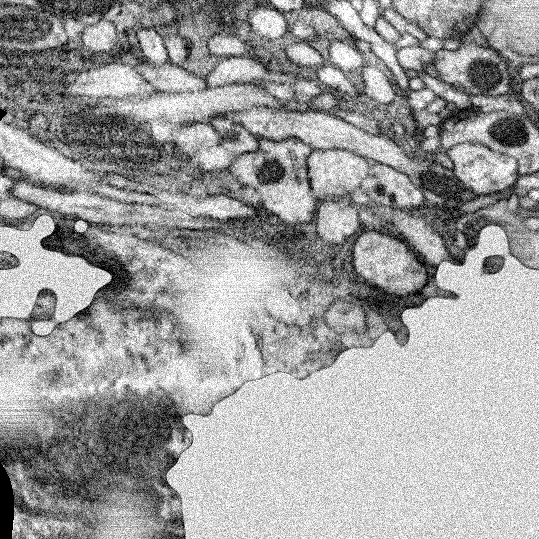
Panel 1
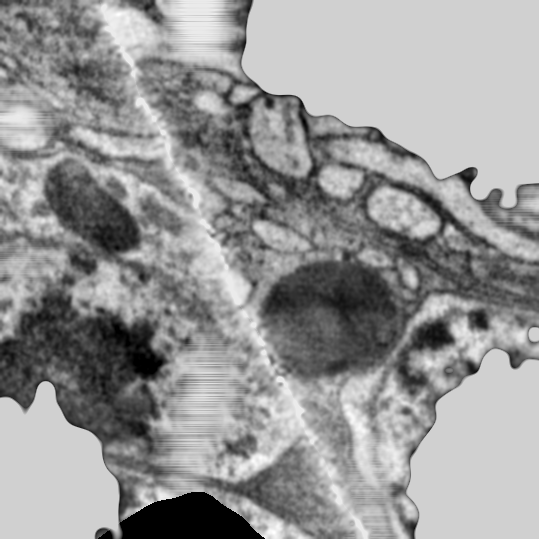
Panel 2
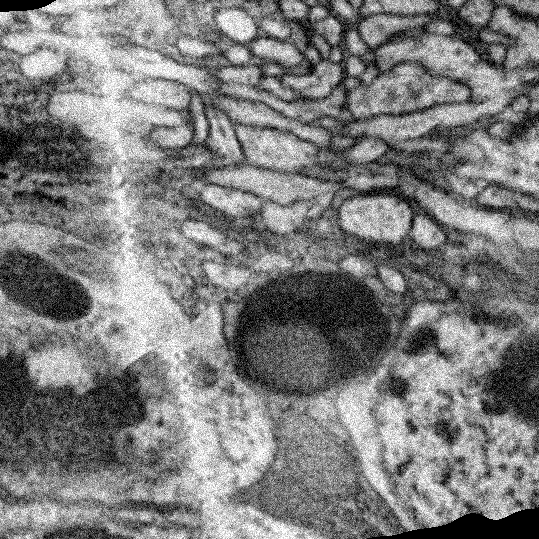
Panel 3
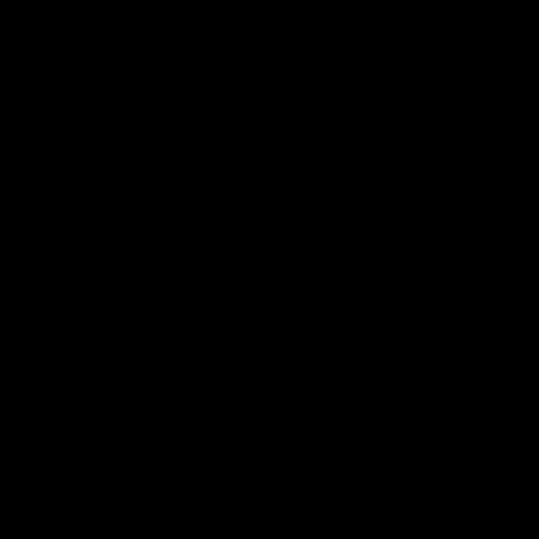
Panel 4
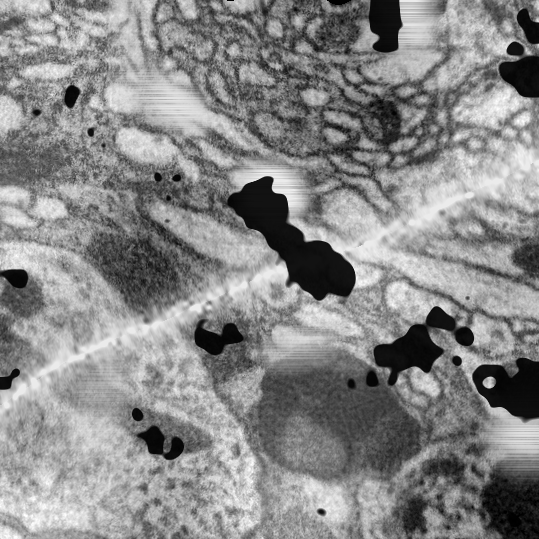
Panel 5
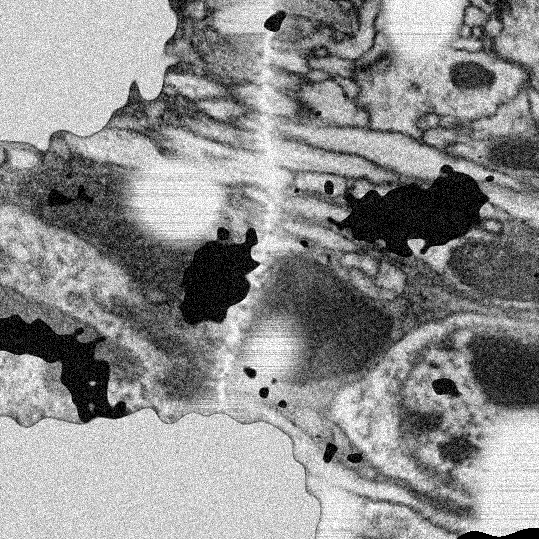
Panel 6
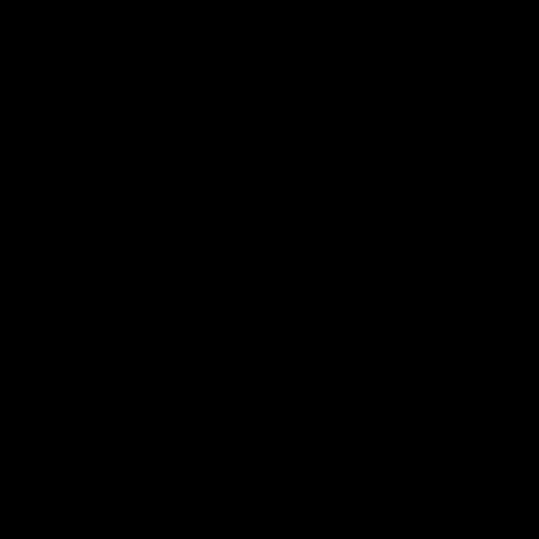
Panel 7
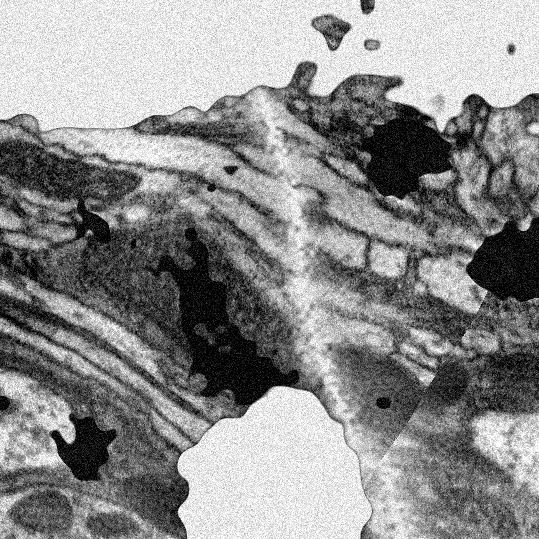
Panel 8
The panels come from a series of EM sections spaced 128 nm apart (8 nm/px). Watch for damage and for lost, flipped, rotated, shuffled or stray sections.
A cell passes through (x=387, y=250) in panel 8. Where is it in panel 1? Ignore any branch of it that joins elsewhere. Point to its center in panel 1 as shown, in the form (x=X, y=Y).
(x=338, y=222)

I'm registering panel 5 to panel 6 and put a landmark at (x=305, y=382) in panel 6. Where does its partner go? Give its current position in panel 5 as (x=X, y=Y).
(x=331, y=473)

